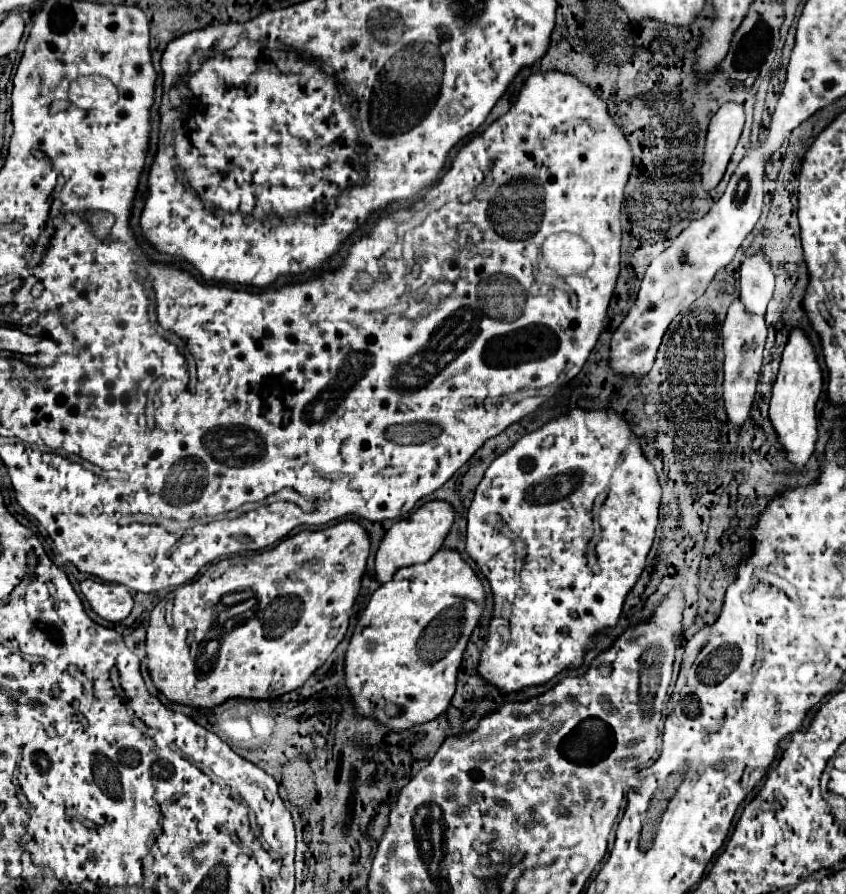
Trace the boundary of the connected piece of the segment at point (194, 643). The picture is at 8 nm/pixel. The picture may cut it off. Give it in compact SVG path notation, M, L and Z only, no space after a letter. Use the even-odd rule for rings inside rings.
M346 519L326 529L304 529L262 553L222 559L194 583L182 585L150 613L146 635L148 671L170 701L212 707L230 697L268 699L298 689L344 639L370 555L370 535L360 521Z

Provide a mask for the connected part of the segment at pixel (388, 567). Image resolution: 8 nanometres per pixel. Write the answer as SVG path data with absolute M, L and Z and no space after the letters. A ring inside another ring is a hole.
M440 499L426 501L412 515L408 515L400 523L394 523L386 531L386 535L378 547L378 553L376 553L376 577L378 577L378 581L380 583L390 581L392 575L396 573L396 569L400 569L400 567L426 563L442 547L452 525L454 525L454 507L452 507L452 503L440 501Z

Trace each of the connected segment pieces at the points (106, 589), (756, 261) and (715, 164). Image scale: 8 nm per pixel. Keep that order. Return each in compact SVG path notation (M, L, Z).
M86 579L80 583L80 589L92 609L106 621L122 621L132 611L132 595L124 585Z
M764 255L746 257L740 267L740 301L752 315L764 315L774 291L774 273Z
M728 101L724 103L718 113L710 119L704 163L702 163L702 181L706 189L712 189L720 183L726 165L734 153L734 147L744 129L744 103Z

